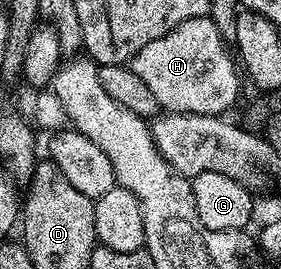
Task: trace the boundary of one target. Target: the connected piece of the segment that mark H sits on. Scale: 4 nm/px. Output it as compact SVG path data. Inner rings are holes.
M209 16L185 20L165 36L145 44L129 65L157 96L157 104L173 114L223 116L239 98L237 58Z

